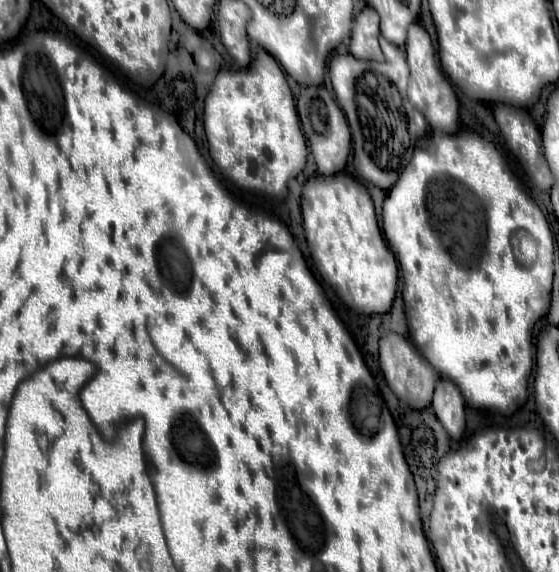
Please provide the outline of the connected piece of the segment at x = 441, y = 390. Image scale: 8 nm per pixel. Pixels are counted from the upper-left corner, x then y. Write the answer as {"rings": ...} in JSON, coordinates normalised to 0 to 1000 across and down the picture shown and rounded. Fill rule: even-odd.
{"rings":[[[789,661],[782,668],[775,706],[771,706],[782,734],[800,752],[807,769],[825,769],[832,755],[832,703],[825,699],[825,685],[807,664]]]}

